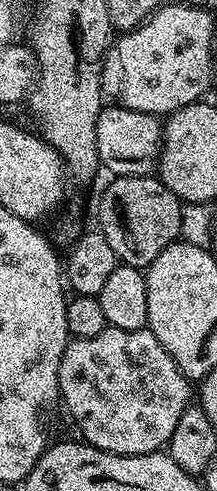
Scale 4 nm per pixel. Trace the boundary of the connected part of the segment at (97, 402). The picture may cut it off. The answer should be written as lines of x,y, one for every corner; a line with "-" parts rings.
108,327
95,337
76,337
66,342
66,350
58,368
58,392
61,404
66,404
72,420
78,424
81,440
105,453
119,453
122,457
139,457
159,452
169,446
172,431
180,423
180,415
191,404
191,382
176,367
172,355
160,347
156,335
144,329
116,329

